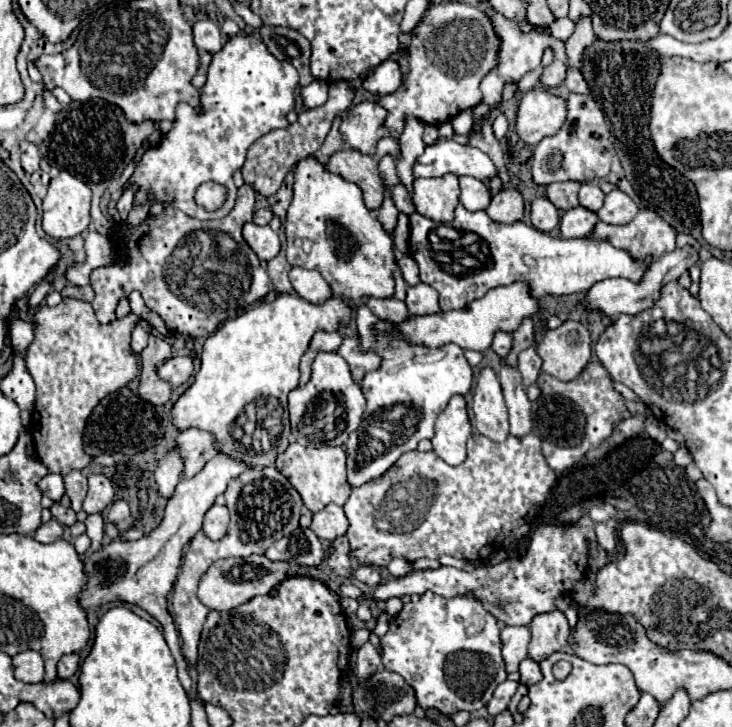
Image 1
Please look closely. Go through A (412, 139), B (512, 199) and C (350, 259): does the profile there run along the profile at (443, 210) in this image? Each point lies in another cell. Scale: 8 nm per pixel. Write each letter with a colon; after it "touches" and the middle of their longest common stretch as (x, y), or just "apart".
A: touches (412, 186)
B: apart
C: apart

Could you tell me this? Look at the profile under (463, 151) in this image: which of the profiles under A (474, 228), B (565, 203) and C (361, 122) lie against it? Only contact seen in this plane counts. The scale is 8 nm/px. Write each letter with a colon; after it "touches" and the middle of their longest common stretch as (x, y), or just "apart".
A: apart
B: apart
C: apart

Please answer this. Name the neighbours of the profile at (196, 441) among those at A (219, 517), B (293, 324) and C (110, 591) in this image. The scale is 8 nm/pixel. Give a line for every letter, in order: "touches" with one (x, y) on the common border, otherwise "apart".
A: apart
B: touches (205, 430)
C: touches (202, 467)

